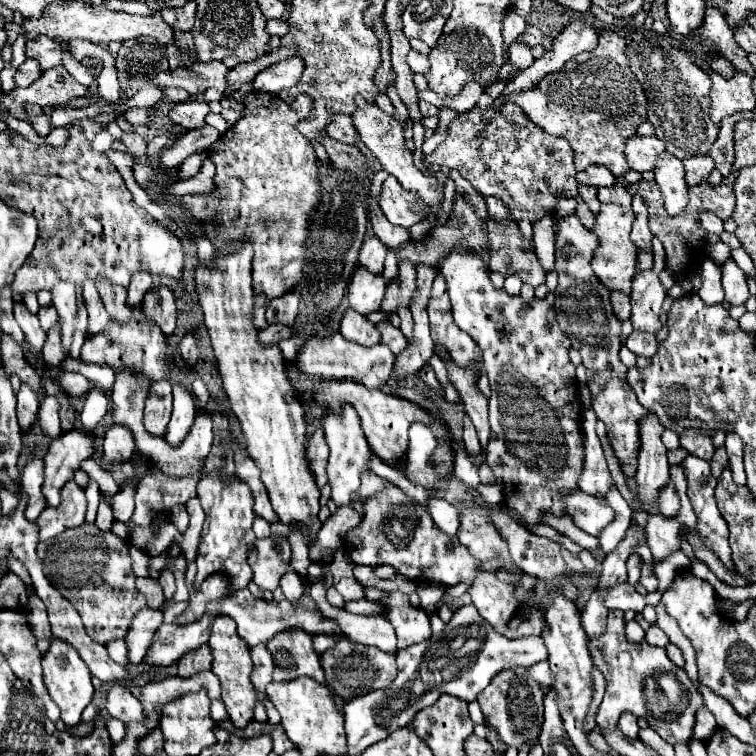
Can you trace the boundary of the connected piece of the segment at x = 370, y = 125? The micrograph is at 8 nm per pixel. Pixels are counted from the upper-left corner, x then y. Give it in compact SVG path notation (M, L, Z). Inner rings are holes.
M355 96L355 112L353 112L353 126L361 138L361 142L375 154L375 158L381 162L381 166L391 174L395 176L401 186L409 188L409 190L415 190L419 194L419 200L433 206L435 202L441 202L441 196L443 196L443 186L439 184L437 178L433 176L427 176L425 172L417 170L415 164L413 164L413 154L407 150L405 146L405 138L403 138L403 130L399 126L397 120L393 120L389 114L385 114L381 108L377 108L375 104L363 100L363 96Z

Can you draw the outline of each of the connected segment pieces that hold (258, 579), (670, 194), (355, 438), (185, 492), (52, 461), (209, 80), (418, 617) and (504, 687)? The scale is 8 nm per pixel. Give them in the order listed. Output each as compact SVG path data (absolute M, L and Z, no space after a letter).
M269 536L255 540L249 550L253 582L263 590L275 590L281 576L291 566L291 544L285 536Z
M663 152L657 156L655 162L655 182L661 188L661 194L665 198L665 210L669 214L679 214L687 206L687 182L685 182L685 170L681 160L671 156L669 152Z
M345 404L339 414L327 412L323 418L323 432L325 432L325 440L331 448L329 464L327 464L329 486L333 490L331 498L337 506L353 506L357 512L363 512L365 500L353 500L353 496L351 496L359 490L359 474L369 468L369 456L371 456L371 448L363 436L361 424L359 424L359 414L355 414L351 404Z
M152 468L145 478L141 480L137 494L135 494L135 514L131 516L131 520L127 522L127 538L131 538L131 530L135 526L149 526L153 520L153 512L171 512L171 522L175 524L175 528L180 533L183 533L189 524L189 515L185 512L185 504L189 498L195 498L195 486L197 480L191 478L176 478L163 474L159 469Z
M71 430L71 432L65 432L61 434L59 438L55 438L45 454L45 484L43 484L43 494L47 500L53 500L59 504L59 492L61 492L61 486L65 482L73 479L74 472L80 468L81 460L85 458L91 458L95 454L95 444L93 444L93 436L85 430Z
M193 62L187 68L147 74L147 80L151 84L155 84L157 88L179 86L179 88L185 88L189 94L201 94L207 88L217 88L217 90L225 92L227 72L229 72L227 66L221 62L211 62L211 64Z
M389 592L385 600L391 610L385 614L389 622L393 624L397 632L397 648L409 648L415 642L423 642L431 636L431 626L429 626L429 616L423 610L411 608L409 598L401 592Z
M513 668L497 674L491 684L479 692L477 702L485 714L485 722L489 722L501 736L507 746L521 748L525 744L533 744L541 732L543 724L543 692L535 680L529 678L527 668Z

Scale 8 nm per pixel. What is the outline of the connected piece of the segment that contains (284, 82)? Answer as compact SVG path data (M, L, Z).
M293 56L285 62L279 62L275 66L265 68L263 72L259 72L253 80L253 88L261 90L261 92L271 92L271 94L279 94L285 88L291 88L299 82L301 74L303 74L305 62L299 56Z

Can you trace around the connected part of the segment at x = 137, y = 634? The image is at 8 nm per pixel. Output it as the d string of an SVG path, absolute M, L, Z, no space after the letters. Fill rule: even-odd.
M141 608L135 616L135 620L131 622L131 628L125 636L127 642L127 658L129 664L139 664L147 652L147 648L153 642L153 636L157 632L157 628L163 622L163 614L161 610L151 610L151 608Z

